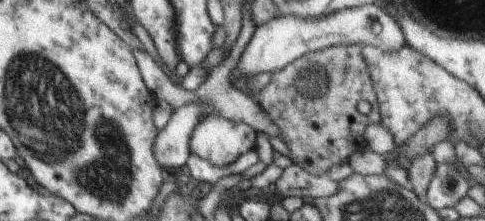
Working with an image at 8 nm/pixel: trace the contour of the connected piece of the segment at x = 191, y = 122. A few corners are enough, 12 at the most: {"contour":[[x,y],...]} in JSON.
{"contour":[[181,105],[154,138],[152,153],[165,174],[185,169],[201,108]]}

